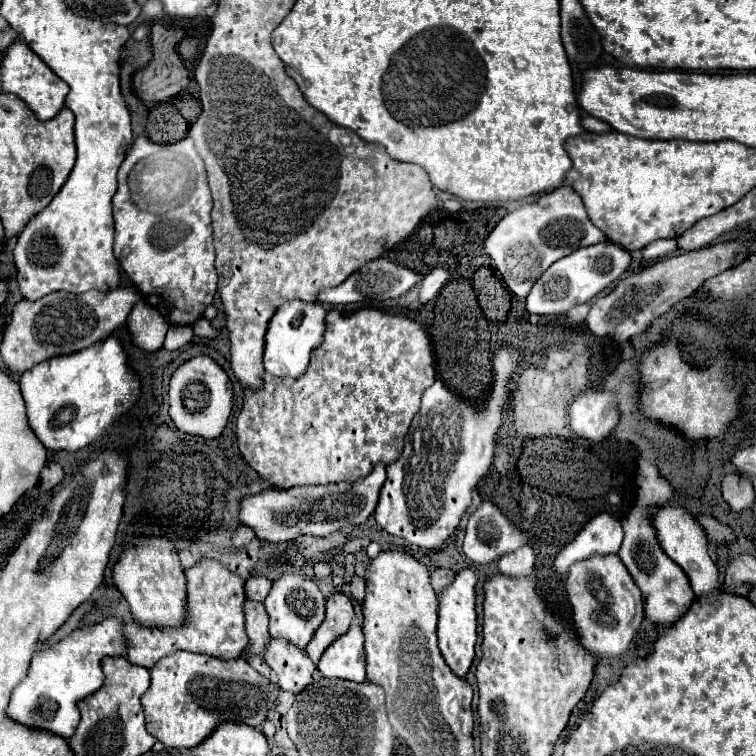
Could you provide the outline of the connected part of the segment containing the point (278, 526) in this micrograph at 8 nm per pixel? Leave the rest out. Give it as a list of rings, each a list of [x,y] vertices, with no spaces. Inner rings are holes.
[[[377,464],[377,468],[367,478],[355,482],[337,482],[327,486],[297,486],[291,490],[271,488],[259,494],[249,494],[239,500],[239,524],[251,528],[259,540],[273,544],[293,542],[295,538],[305,534],[329,536],[335,530],[367,522],[367,518],[377,506],[379,490],[385,482],[385,476],[385,464]]]

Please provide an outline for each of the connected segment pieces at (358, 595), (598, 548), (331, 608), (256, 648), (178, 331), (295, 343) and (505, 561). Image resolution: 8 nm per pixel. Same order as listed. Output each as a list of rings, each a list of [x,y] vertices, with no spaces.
[[[353,576],[353,580],[351,580],[351,596],[359,604],[363,604],[363,598],[365,598],[365,580],[363,578]]]
[[[603,512],[589,520],[585,528],[575,536],[571,544],[567,544],[555,558],[555,572],[565,576],[569,566],[577,560],[587,560],[593,556],[617,554],[623,540],[623,528],[617,518]]]
[[[333,594],[327,600],[327,614],[319,630],[315,630],[315,636],[307,644],[307,654],[311,656],[313,662],[319,662],[323,652],[333,644],[339,636],[347,634],[351,628],[351,622],[355,618],[353,612],[353,602],[345,594]]]
[[[251,600],[245,602],[245,624],[247,624],[247,636],[249,636],[249,646],[245,650],[245,656],[263,654],[271,636],[269,636],[267,612],[261,602],[251,602]]]
[[[169,326],[169,332],[167,332],[167,338],[165,338],[165,350],[169,352],[175,352],[179,348],[183,348],[185,344],[189,344],[193,338],[193,328],[185,328],[185,326]]]
[[[293,300],[289,304],[279,306],[265,334],[265,350],[263,350],[265,370],[279,378],[285,378],[285,376],[299,378],[309,366],[313,348],[321,344],[323,332],[325,332],[325,310],[317,302]]]
[[[531,546],[517,548],[515,552],[499,558],[499,572],[507,576],[525,576],[535,570],[535,550]]]

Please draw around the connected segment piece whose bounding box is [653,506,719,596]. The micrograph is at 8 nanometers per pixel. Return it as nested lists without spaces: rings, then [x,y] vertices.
[[[663,506],[655,512],[653,518],[653,526],[657,530],[657,538],[661,542],[661,548],[667,552],[667,556],[677,562],[685,574],[689,576],[691,584],[693,584],[693,592],[697,596],[719,590],[719,574],[717,574],[717,566],[709,556],[709,544],[707,544],[707,536],[703,536],[703,530],[699,528],[699,522],[695,520],[695,516],[691,516],[689,510],[685,510],[683,506]]]

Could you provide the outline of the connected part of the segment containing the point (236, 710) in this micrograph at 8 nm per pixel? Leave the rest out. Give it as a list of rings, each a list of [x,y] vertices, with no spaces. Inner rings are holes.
[[[173,652],[161,658],[151,668],[149,690],[141,696],[147,732],[155,736],[159,742],[163,742],[167,748],[195,748],[219,724],[225,724],[225,722],[243,722],[255,730],[261,730],[261,724],[273,712],[275,702],[277,702],[277,684],[269,682],[265,676],[253,670],[245,662],[245,658],[225,662],[219,658],[211,658],[205,654],[193,654],[193,652]]]

